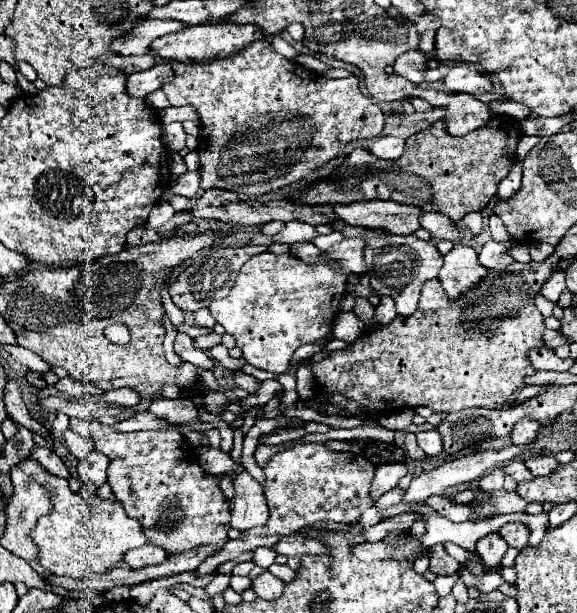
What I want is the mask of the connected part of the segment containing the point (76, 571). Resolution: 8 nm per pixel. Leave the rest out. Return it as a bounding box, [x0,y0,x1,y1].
[17,457,147,579]

